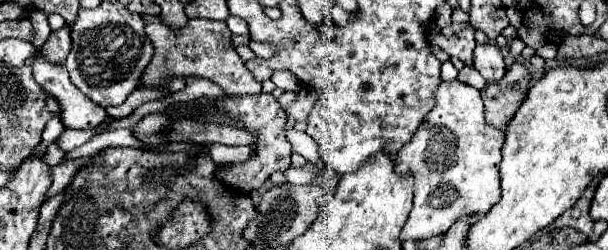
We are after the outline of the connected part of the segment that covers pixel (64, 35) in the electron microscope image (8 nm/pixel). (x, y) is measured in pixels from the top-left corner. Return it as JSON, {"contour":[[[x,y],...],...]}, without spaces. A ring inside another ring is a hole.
{"contour":[[[71,25],[53,31],[47,43],[43,45],[43,53],[51,63],[65,63],[69,51],[71,51]]]}

